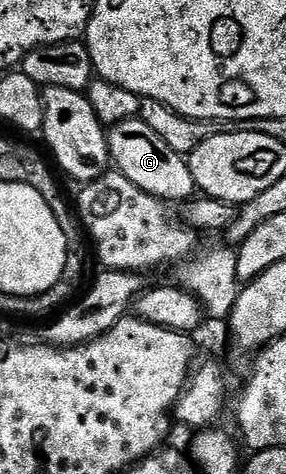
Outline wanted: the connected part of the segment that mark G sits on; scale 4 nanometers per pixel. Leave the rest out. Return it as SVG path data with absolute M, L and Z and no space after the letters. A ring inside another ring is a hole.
M140 118L119 121L108 129L107 135L109 155L116 171L131 182L135 182L139 190L158 196L160 200L166 202L188 201L198 191L195 178L189 169L188 159L171 150L171 146L167 146L167 142L163 142L163 138L159 138L159 134L149 129Z

